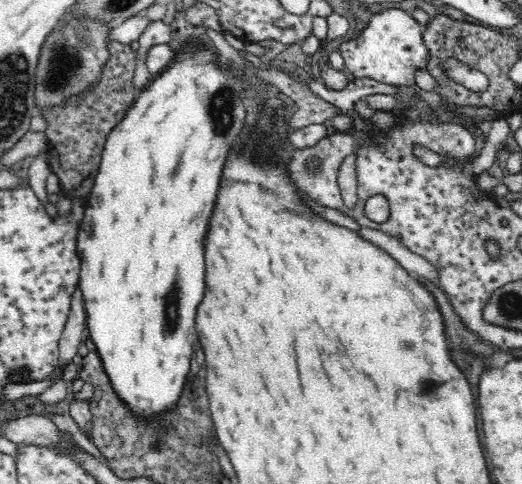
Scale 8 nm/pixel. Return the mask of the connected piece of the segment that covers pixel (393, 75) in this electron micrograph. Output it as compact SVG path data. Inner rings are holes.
M388 9L372 16L357 39L342 40L336 50L345 63L345 73L351 81L369 78L396 87L414 87L416 74L427 72L431 51L423 40L425 29L401 9Z

